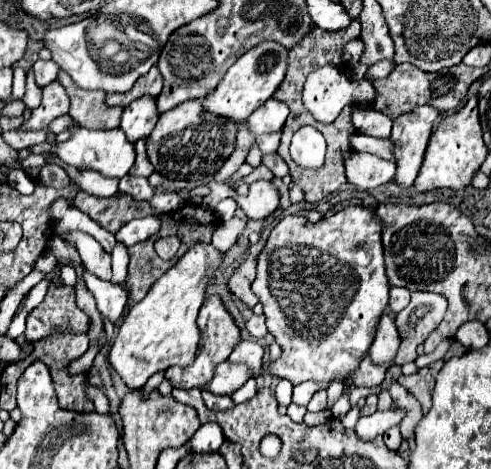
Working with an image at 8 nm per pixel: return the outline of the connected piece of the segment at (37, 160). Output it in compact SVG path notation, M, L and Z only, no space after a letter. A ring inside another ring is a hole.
M30 153L26 159L20 159L22 167L42 167L48 163L48 157L56 157L54 153L40 153L40 155L34 155Z

